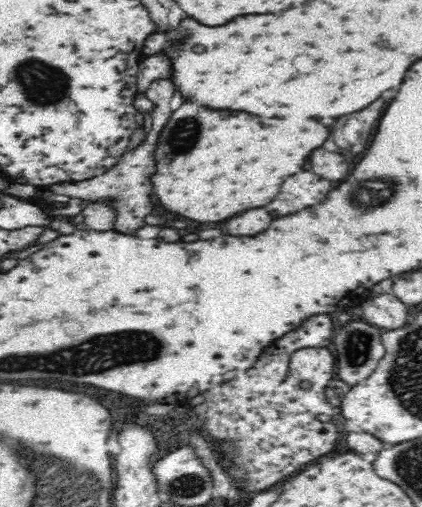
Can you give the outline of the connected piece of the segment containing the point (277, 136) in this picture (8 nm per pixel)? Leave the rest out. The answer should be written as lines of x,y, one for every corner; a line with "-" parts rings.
182,104
176,112
171,112
168,124
160,131
152,156
155,160
154,172
149,175
152,196
166,214
178,214
196,222
222,222
248,208
266,206
280,192
282,182
300,172
308,162
308,154
322,146
328,138
328,128
318,120
298,122
298,116
272,118
268,112
264,116
248,116
240,112
218,112
206,110
196,104

